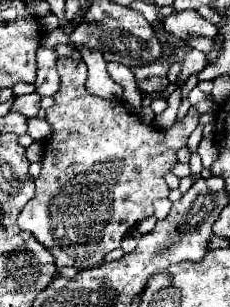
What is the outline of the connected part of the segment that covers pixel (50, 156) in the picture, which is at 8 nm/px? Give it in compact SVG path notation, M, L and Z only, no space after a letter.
M59 57L57 59L57 71L59 71L59 77L61 77L61 87L59 91L53 95L55 103L47 109L47 123L51 125L51 137L47 141L43 141L43 169L41 169L41 175L35 179L37 183L37 195L35 199L31 199L31 203L27 203L27 207L21 211L19 215L19 227L23 231L31 231L35 235L35 239L45 247L49 249L49 253L55 257L55 263L57 267L65 267L65 265L71 265L75 269L91 269L91 267L97 267L103 263L105 255L113 249L117 249L125 237L125 233L129 229L133 229L141 219L145 217L151 217L153 215L153 201L155 199L161 199L161 197L167 197L169 195L169 187L165 183L165 175L173 169L173 165L177 163L177 151L181 147L187 145L187 139L189 135L193 133L193 129L199 125L199 111L195 107L189 109L189 113L183 117L183 121L175 121L171 127L167 129L157 129L155 125L147 125L141 121L141 117L137 113L131 113L123 101L119 99L103 99L103 97L97 97L97 95L91 95L87 93L85 89L85 79L87 79L87 65L83 61L73 61L71 57Z

